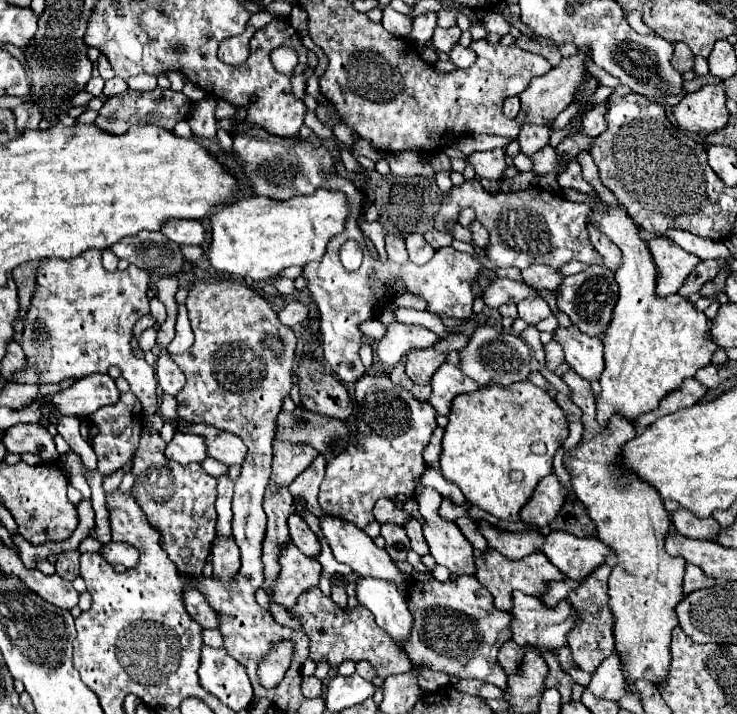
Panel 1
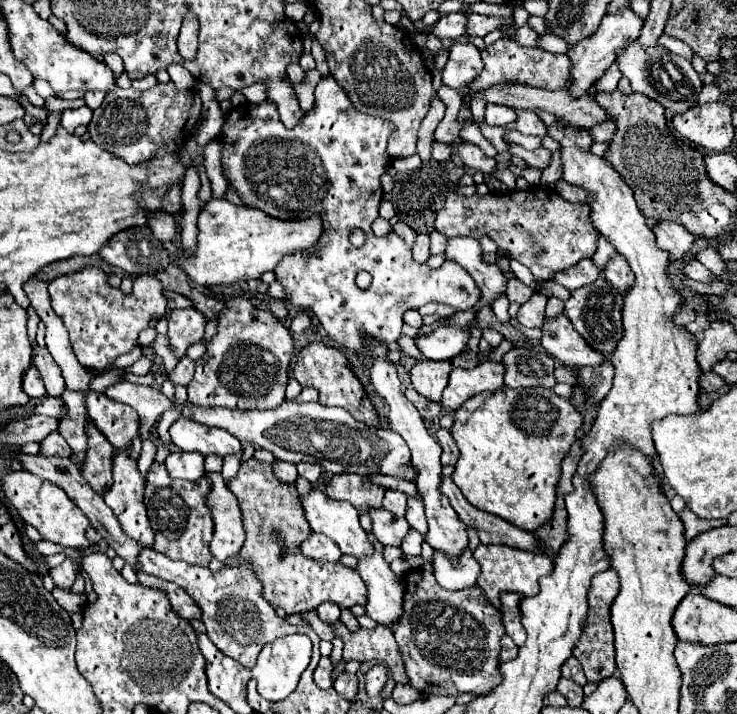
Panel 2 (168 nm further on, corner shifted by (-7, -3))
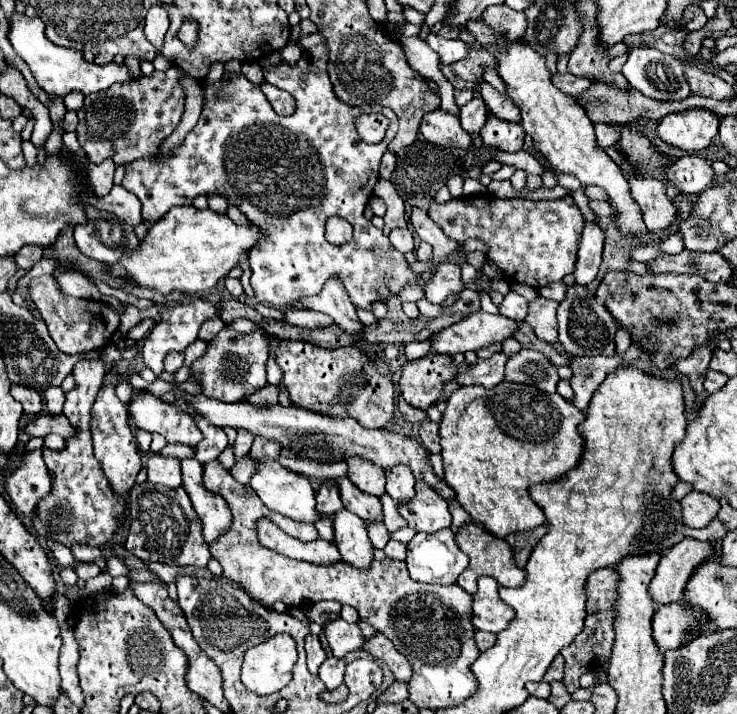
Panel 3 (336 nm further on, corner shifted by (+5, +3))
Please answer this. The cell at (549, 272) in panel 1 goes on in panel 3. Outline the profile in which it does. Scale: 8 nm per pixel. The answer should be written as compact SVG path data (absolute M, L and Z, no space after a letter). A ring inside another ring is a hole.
M588 223L584 225L582 239L580 239L580 249L578 249L578 261L576 261L576 283L588 285L594 281L600 263L602 263L602 245L604 245L604 231L598 223Z

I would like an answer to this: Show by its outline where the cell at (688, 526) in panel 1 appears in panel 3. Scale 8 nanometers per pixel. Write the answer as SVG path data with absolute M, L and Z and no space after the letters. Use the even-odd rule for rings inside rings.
M700 491L688 493L682 501L682 515L688 527L706 527L720 511L720 503L710 495L700 495Z

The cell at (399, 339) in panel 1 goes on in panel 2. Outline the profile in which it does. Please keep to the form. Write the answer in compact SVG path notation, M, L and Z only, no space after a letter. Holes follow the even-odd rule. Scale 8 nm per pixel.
M440 327L434 329L432 333L426 333L424 337L416 337L414 341L424 359L444 361L462 353L468 347L468 339L470 339L470 331Z

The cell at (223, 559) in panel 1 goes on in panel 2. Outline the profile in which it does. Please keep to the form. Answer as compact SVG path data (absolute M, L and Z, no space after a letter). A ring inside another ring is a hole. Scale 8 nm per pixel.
M208 473L208 477L214 483L212 493L208 495L208 507L214 519L214 537L210 541L210 551L216 559L226 563L228 557L236 557L236 553L240 553L246 535L236 497L230 493L220 473Z

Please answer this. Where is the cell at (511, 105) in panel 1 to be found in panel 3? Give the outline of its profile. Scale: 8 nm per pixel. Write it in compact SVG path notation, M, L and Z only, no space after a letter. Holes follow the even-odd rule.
M474 97L470 103L466 103L460 113L460 123L462 123L462 129L466 133L478 133L482 129L482 125L486 123L486 117L488 117L488 107L484 105L484 101L480 97Z

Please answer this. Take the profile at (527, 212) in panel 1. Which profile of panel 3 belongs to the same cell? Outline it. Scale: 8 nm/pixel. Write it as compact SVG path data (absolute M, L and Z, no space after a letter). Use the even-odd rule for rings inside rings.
M494 195L460 197L442 205L434 201L428 215L458 243L464 243L468 237L484 241L488 245L486 257L510 277L510 281L542 289L554 281L562 281L576 269L576 251L584 217L570 195L554 201L498 199Z

